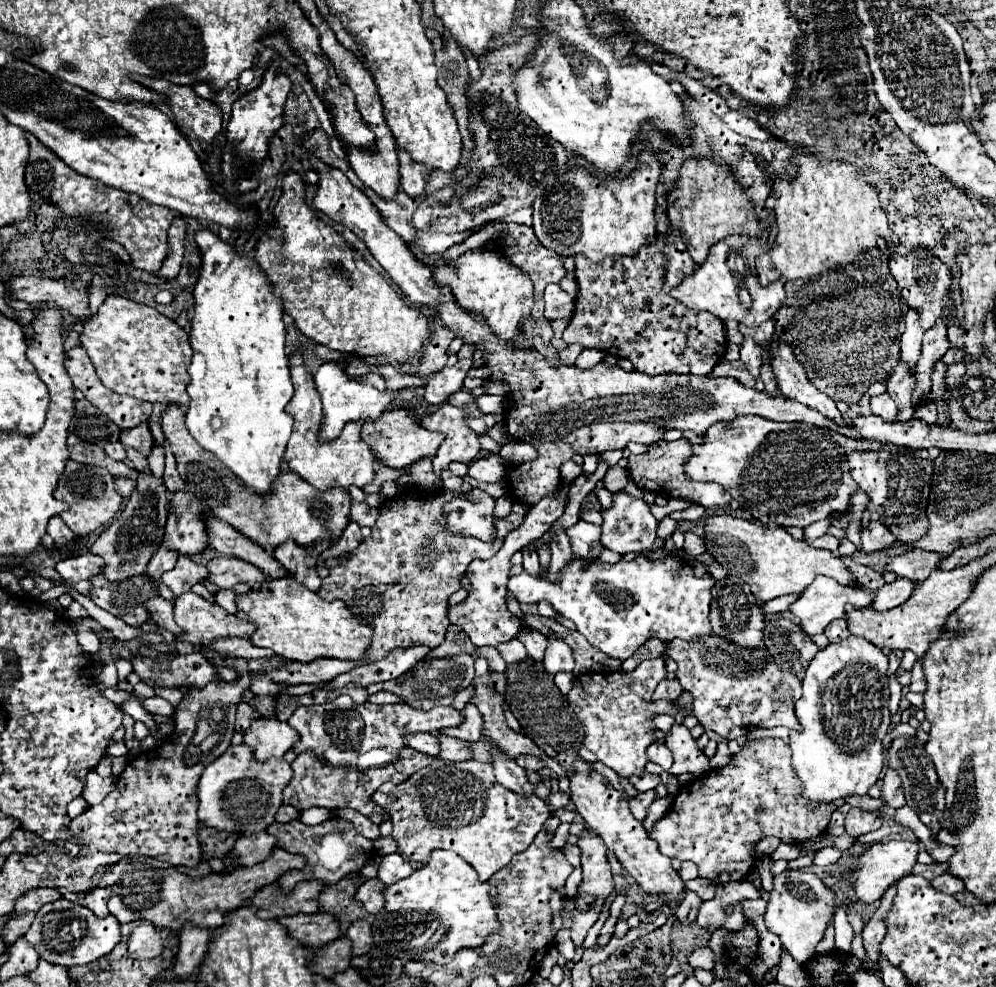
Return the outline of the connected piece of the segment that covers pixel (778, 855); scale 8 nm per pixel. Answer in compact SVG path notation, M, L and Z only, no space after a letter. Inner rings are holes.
M781 844L773 854L771 854L771 860L795 860L797 856L801 854L801 850L797 846L791 846L791 844Z

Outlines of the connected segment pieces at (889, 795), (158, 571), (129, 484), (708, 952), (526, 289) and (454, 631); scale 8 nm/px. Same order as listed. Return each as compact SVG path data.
M889 768L883 776L883 800L889 808L901 808L905 806L905 796L903 796L903 786L901 786L901 778L897 778L897 772L893 768Z
M159 548L157 554L153 554L153 558L149 560L149 566L147 566L147 572L145 576L151 578L151 580L159 580L163 572L171 570L177 562L177 554L173 550L167 550L167 548Z
M115 478L115 490L117 490L123 498L127 498L127 496L131 496L133 490L135 490L135 480L131 480L131 478Z
M697 948L697 950L693 950L691 952L691 956L687 958L689 960L689 964L693 966L693 968L705 968L705 970L713 970L713 966L715 966L715 954L713 954L713 950L711 948Z
M483 246L461 254L451 264L441 264L435 270L435 282L439 286L449 286L457 298L457 304L483 316L487 324L505 342L515 342L523 328L523 320L531 316L533 308L533 282L531 278L513 266L509 258L501 254L497 246Z
M449 626L447 628L447 638L441 646L433 648L433 652L427 658L445 658L445 656L455 656L459 652L467 652L473 654L477 648L473 646L473 642L465 636L463 630L459 630L457 626Z

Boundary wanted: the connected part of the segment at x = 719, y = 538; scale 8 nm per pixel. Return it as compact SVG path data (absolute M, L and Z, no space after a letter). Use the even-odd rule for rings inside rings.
M715 514L705 522L705 546L729 574L743 578L751 586L751 592L763 602L785 594L801 594L817 574L835 578L839 584L855 584L855 576L843 566L841 558L829 550L813 548L805 540L795 540L785 528L767 528L743 518Z

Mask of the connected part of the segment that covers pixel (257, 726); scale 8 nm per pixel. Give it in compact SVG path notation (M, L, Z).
M259 718L245 730L245 744L255 748L255 758L265 762L269 758L283 758L283 754L297 742L299 734L287 722L273 718Z

